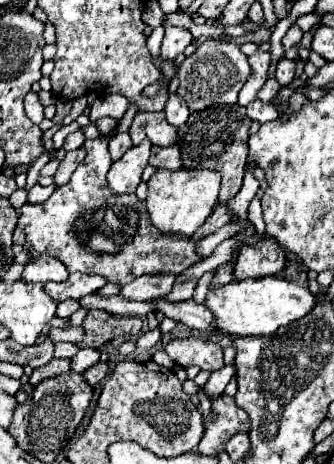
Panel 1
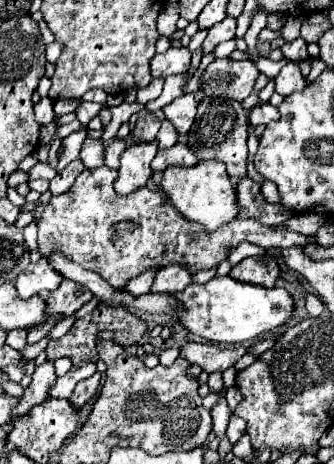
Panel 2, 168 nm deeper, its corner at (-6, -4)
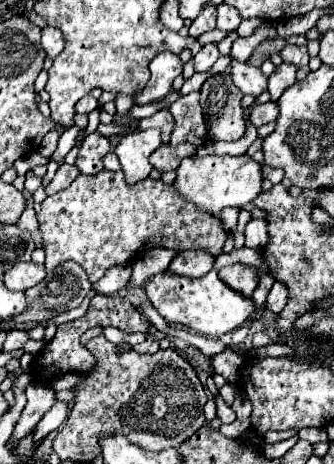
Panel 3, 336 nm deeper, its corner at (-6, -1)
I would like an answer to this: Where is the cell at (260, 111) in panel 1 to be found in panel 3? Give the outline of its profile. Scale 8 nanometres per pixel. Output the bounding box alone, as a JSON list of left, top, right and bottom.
[250,101,278,127]

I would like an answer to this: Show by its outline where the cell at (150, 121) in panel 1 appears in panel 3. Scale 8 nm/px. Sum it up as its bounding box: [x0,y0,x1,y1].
[138,109,174,145]

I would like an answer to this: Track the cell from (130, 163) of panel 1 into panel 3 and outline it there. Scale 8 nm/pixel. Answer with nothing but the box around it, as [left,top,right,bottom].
[114,129,162,185]

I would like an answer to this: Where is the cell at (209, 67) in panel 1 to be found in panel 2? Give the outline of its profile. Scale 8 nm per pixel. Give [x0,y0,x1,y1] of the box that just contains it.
[200,58,258,102]

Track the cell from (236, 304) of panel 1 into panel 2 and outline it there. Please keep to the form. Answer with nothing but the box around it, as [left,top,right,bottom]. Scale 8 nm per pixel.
[170,276,294,344]

